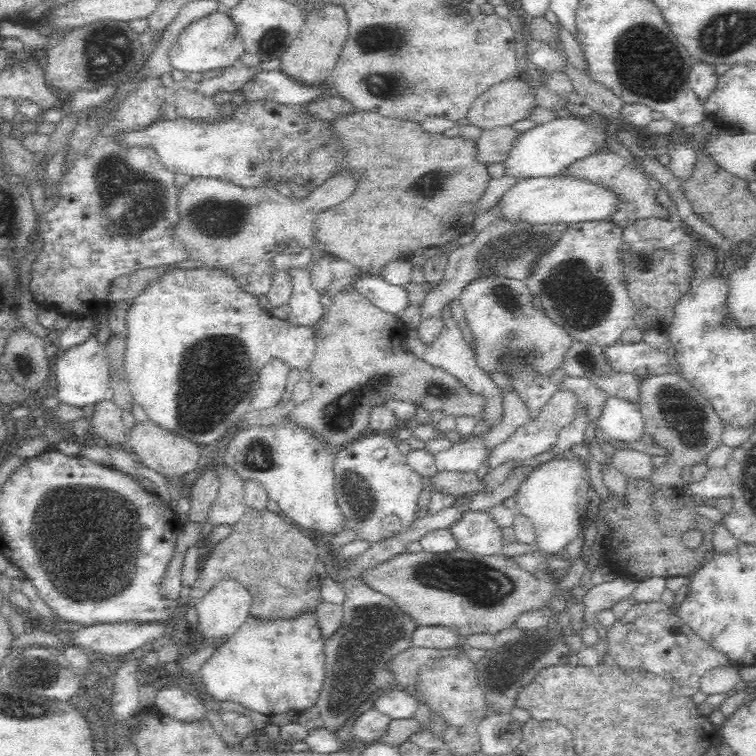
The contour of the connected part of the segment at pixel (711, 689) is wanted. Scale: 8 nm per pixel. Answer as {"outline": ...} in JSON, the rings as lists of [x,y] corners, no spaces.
{"outline":[[[720,664],[707,669],[699,681],[699,691],[706,695],[727,693],[742,680],[740,666],[737,664]]]}

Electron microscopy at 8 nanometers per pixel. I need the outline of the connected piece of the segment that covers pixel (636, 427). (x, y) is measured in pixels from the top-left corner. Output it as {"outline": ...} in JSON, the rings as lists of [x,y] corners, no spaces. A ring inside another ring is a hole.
{"outline":[[[610,397],[602,418],[597,422],[603,434],[618,442],[636,442],[647,434],[643,415],[636,405]]]}

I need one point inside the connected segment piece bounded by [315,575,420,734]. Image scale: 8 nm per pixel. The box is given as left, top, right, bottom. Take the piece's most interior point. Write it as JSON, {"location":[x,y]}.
{"location":[359,656]}

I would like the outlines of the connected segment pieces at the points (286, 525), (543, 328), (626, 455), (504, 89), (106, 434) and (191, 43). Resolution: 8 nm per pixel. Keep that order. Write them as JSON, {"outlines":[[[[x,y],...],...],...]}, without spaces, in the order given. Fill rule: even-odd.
{"outlines":[[[[244,508],[242,516],[231,525],[229,535],[214,546],[200,562],[198,576],[190,587],[190,598],[197,601],[204,596],[220,578],[233,576],[241,580],[256,598],[256,602],[266,600],[270,596],[272,604],[251,606],[250,614],[254,617],[292,617],[304,610],[314,610],[320,598],[318,573],[314,571],[317,558],[313,536],[306,528],[298,526],[287,515],[280,512]],[[302,580],[310,580],[312,586],[302,586]],[[298,584],[298,586],[294,586]]],[[[484,278],[476,280],[468,285],[459,296],[461,306],[465,312],[465,320],[472,333],[474,346],[472,358],[480,370],[492,376],[496,380],[496,374],[509,376],[511,384],[519,377],[522,371],[528,371],[530,377],[542,377],[549,379],[552,372],[563,369],[568,351],[576,342],[575,338],[553,318],[548,316],[546,309],[542,306],[536,308],[532,303],[533,294],[525,281],[513,280],[512,278]]],[[[615,448],[610,454],[609,463],[616,467],[627,479],[645,479],[652,474],[654,467],[651,456],[636,448]]],[[[518,74],[491,86],[474,101],[466,117],[469,119],[470,125],[490,129],[498,126],[510,126],[518,120],[528,119],[538,107],[542,106],[538,105],[536,90],[530,86],[530,78]]],[[[111,398],[94,404],[94,416],[89,422],[90,432],[104,440],[102,444],[114,444],[125,447],[128,435],[122,422],[122,410]]],[[[223,8],[204,14],[188,22],[176,36],[176,42],[169,48],[168,56],[173,69],[190,72],[194,76],[214,74],[219,69],[239,62],[245,53],[242,37],[231,19],[231,15]]]]}

